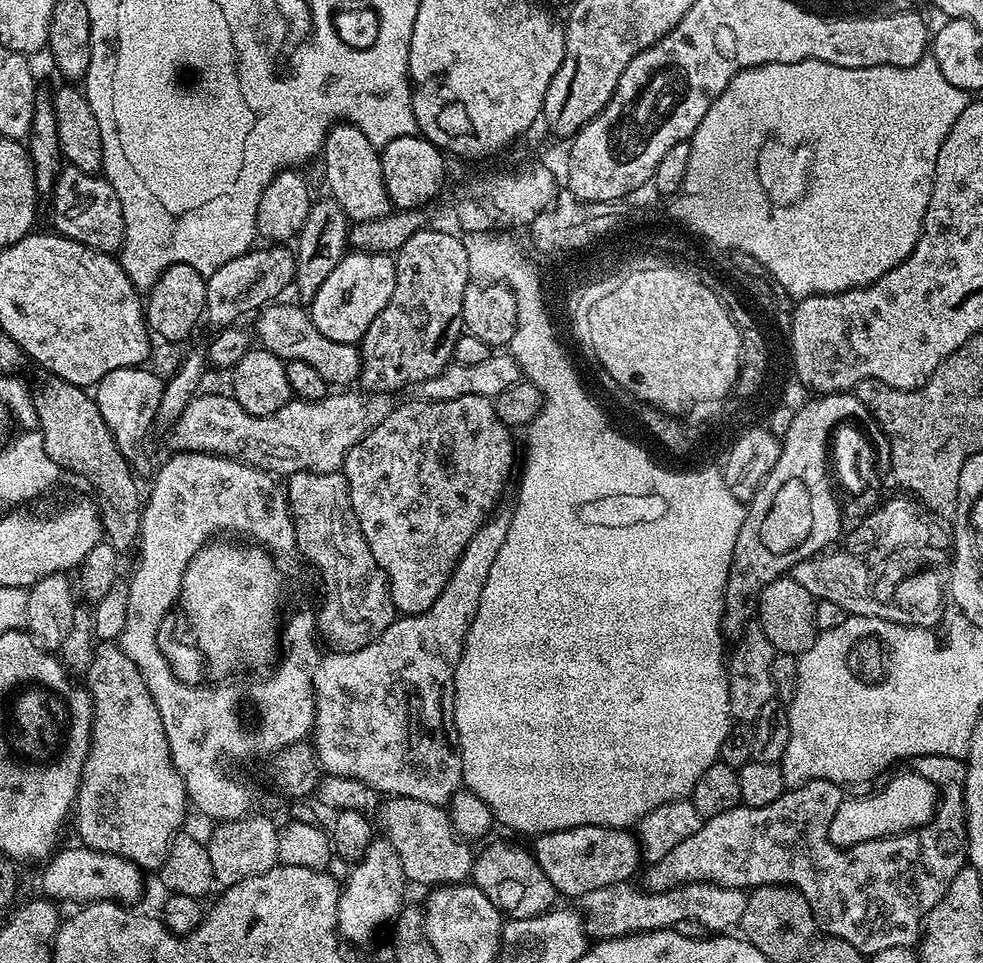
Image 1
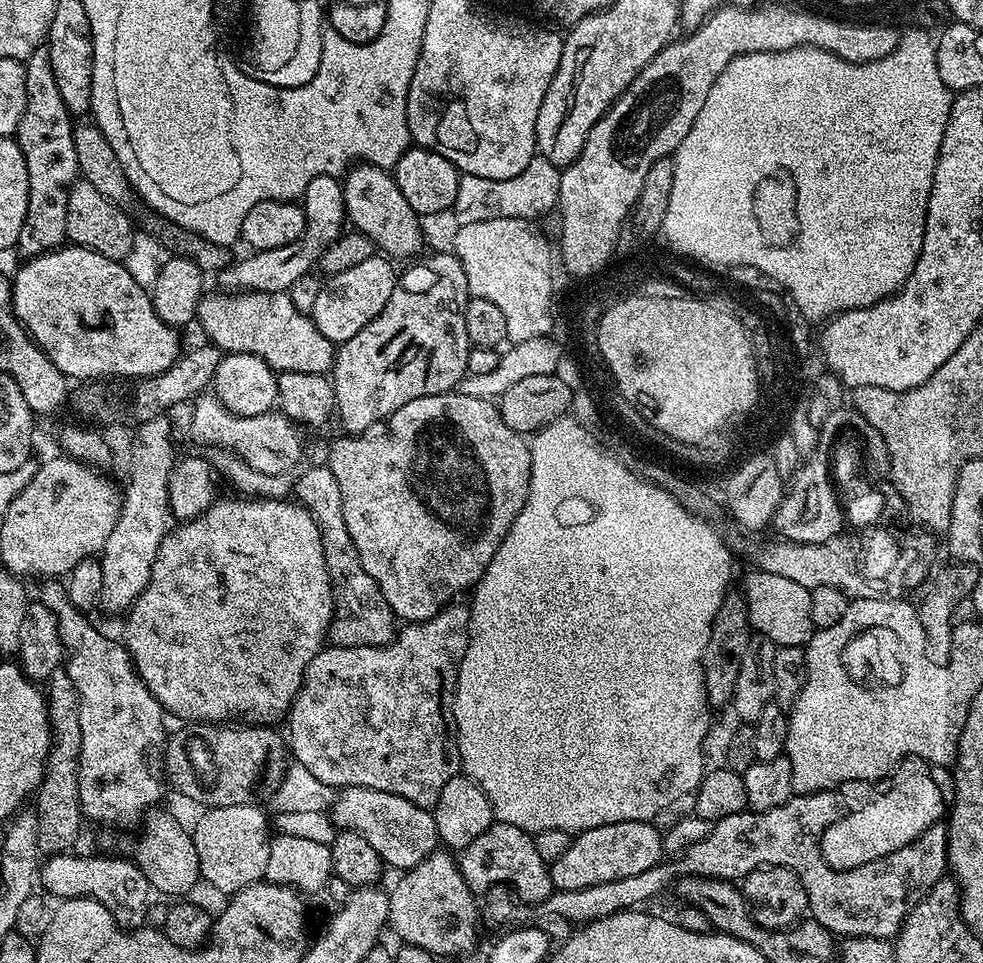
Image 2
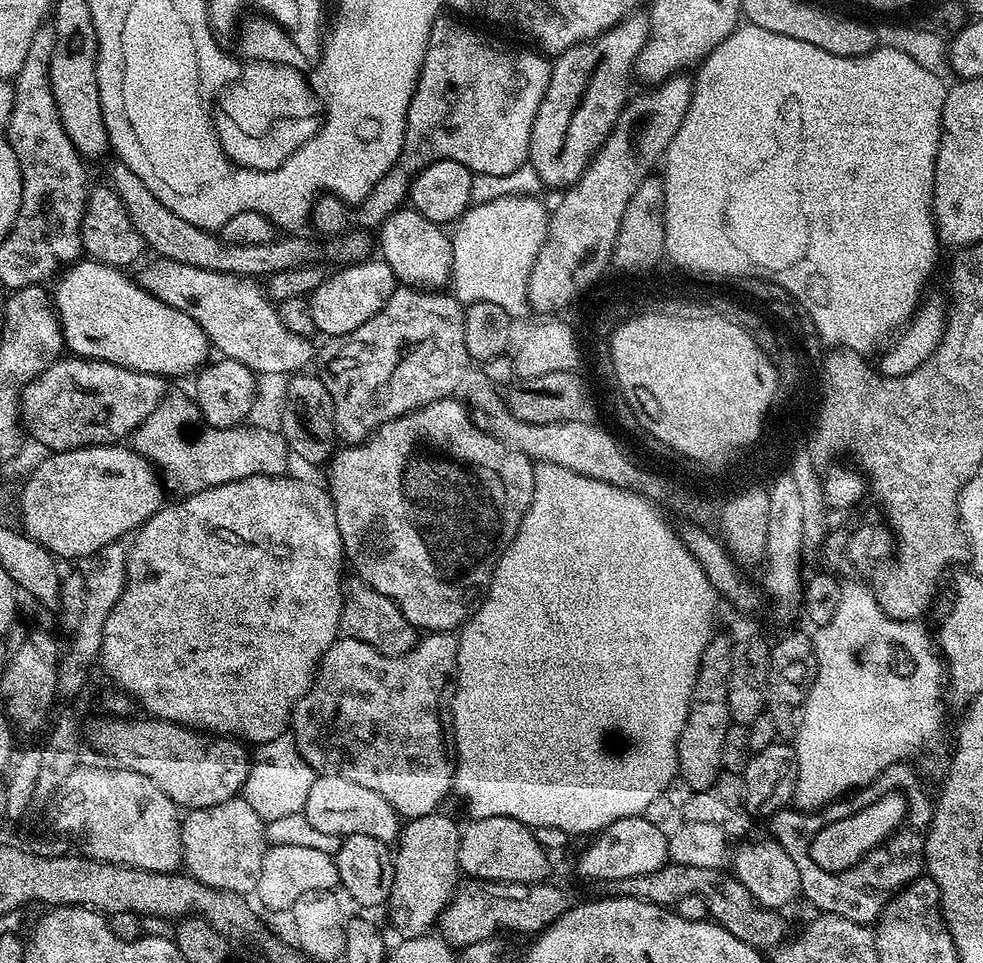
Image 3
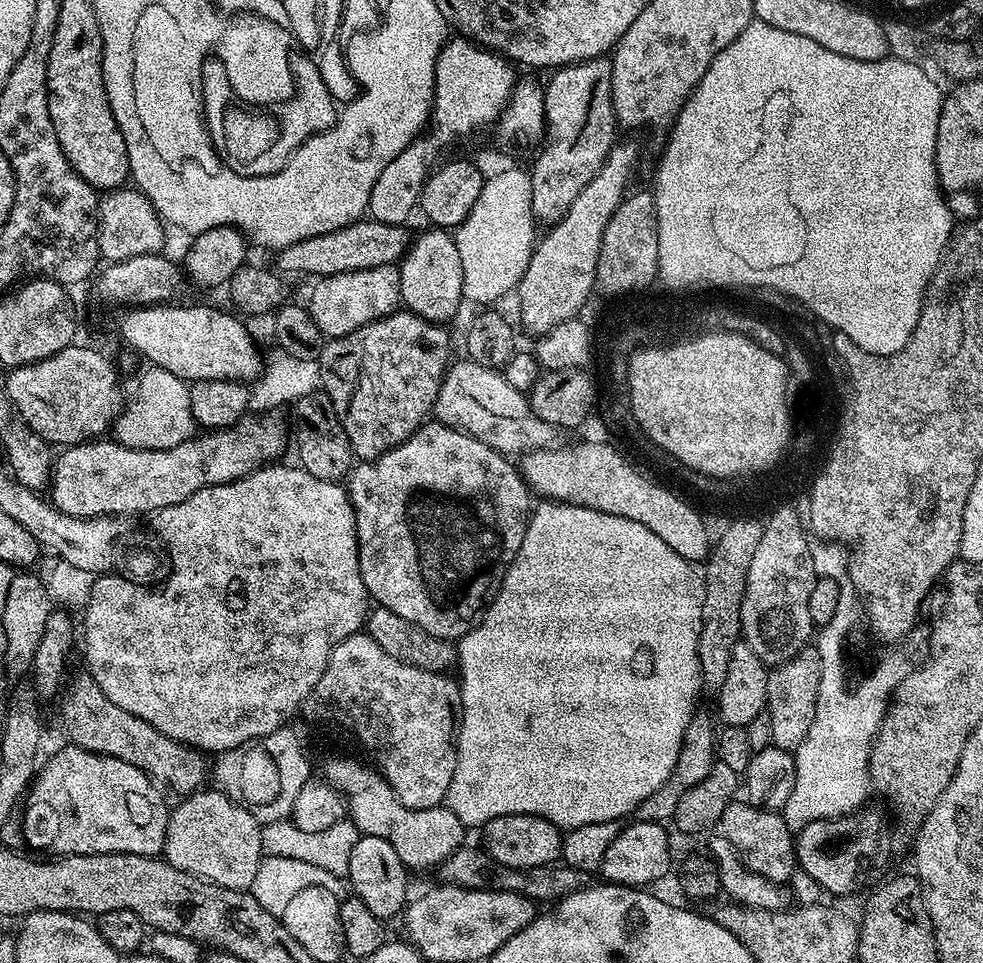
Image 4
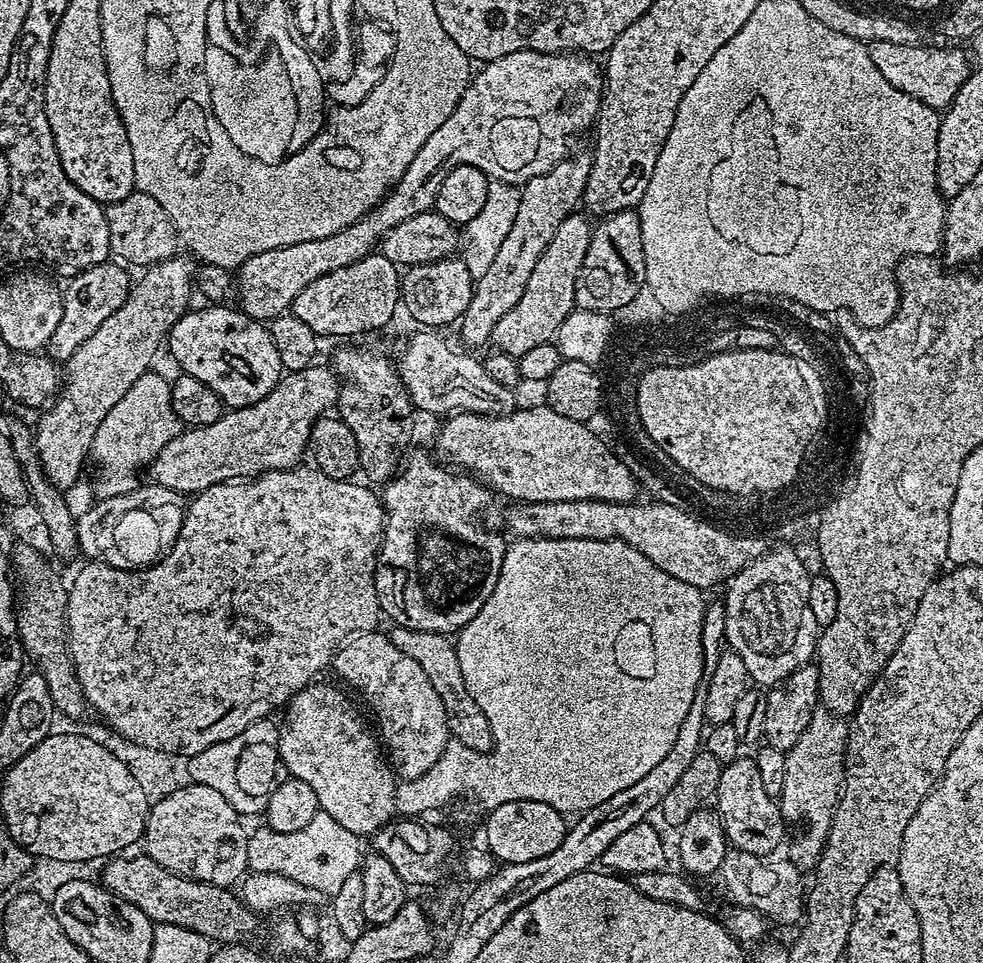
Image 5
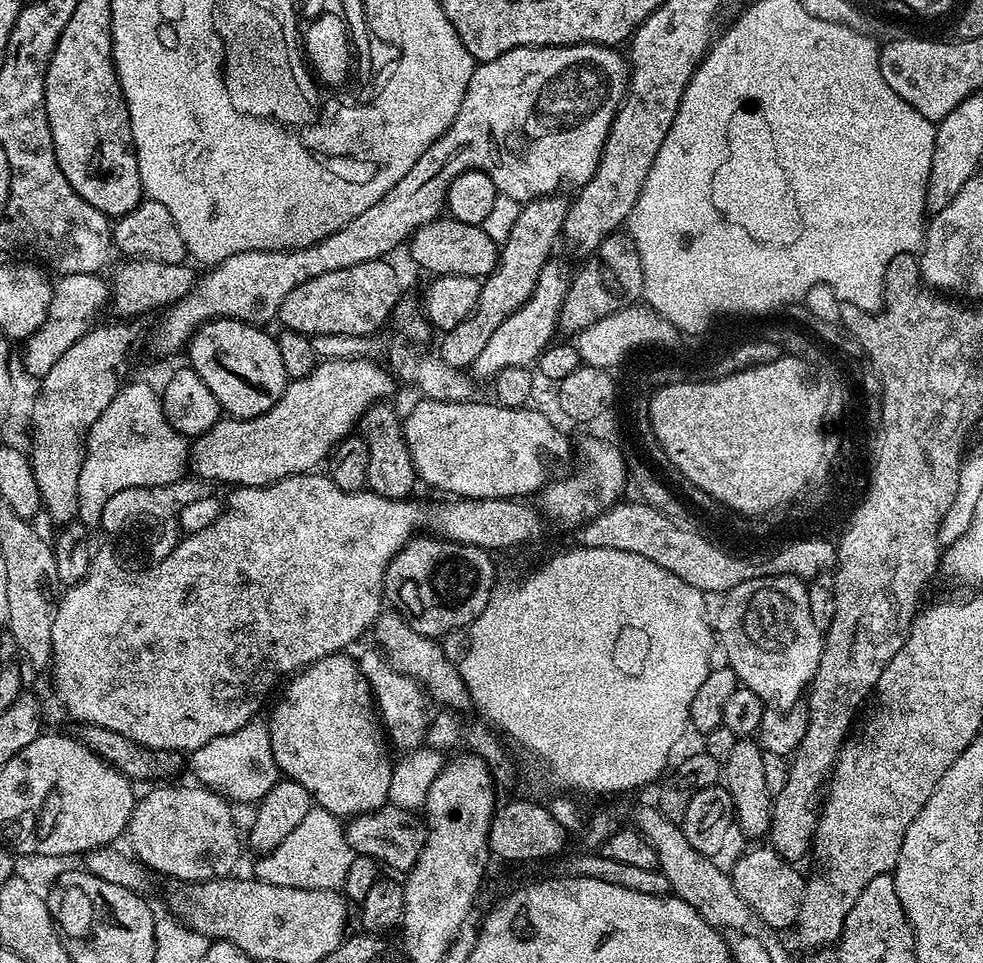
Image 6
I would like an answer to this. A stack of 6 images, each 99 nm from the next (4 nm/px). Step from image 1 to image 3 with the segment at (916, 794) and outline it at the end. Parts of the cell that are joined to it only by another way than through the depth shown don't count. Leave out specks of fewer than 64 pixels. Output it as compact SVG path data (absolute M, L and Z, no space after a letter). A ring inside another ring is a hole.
M903 791L888 792L882 798L878 798L878 802L830 822L810 842L810 858L814 858L815 864L822 866L822 870L844 872L860 863L868 853L884 843L892 833L897 832L907 812L908 799Z

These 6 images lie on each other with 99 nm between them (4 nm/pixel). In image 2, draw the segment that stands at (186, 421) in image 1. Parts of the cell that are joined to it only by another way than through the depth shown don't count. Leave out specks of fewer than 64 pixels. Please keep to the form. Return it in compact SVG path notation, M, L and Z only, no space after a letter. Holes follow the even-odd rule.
M214 394L195 397L192 406L192 436L198 443L226 448L224 450L227 453L239 456L254 470L262 470L262 474L282 474L295 469L295 464L304 452L301 429L279 410L257 416L239 416L226 410L226 406L222 406Z

